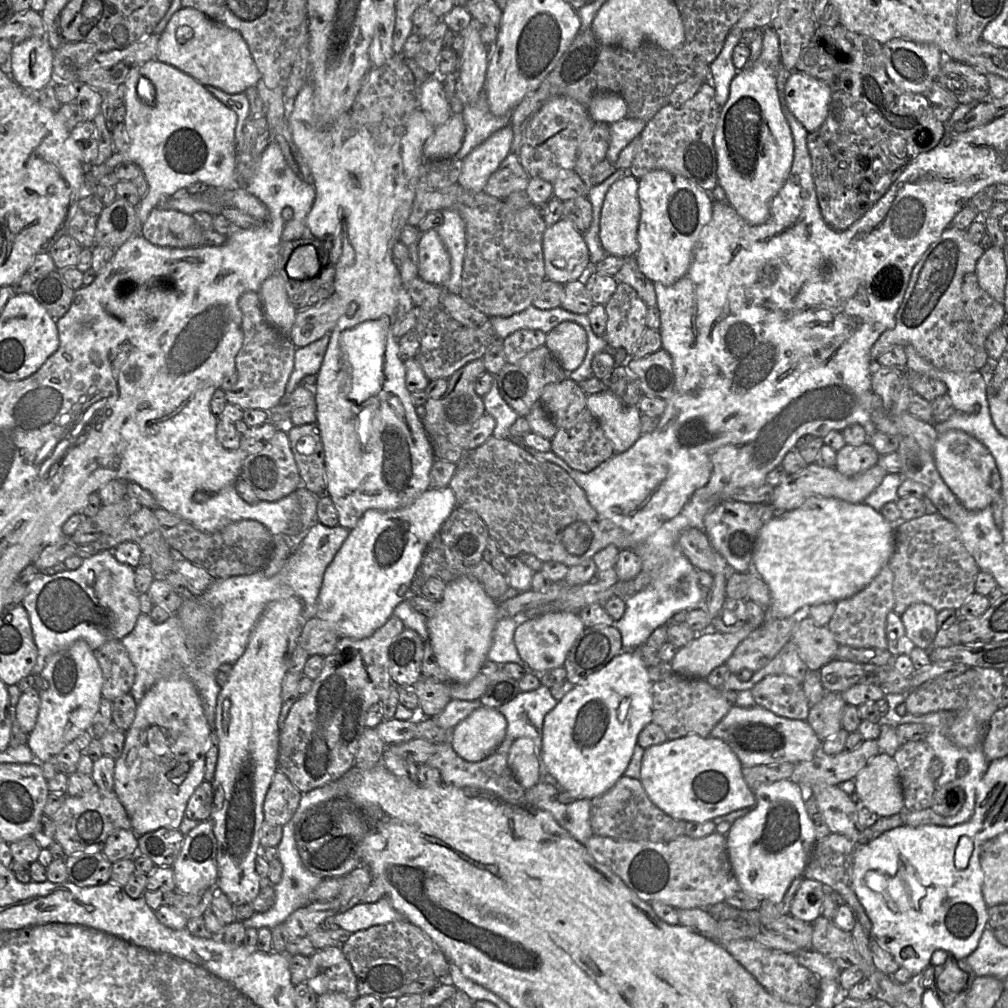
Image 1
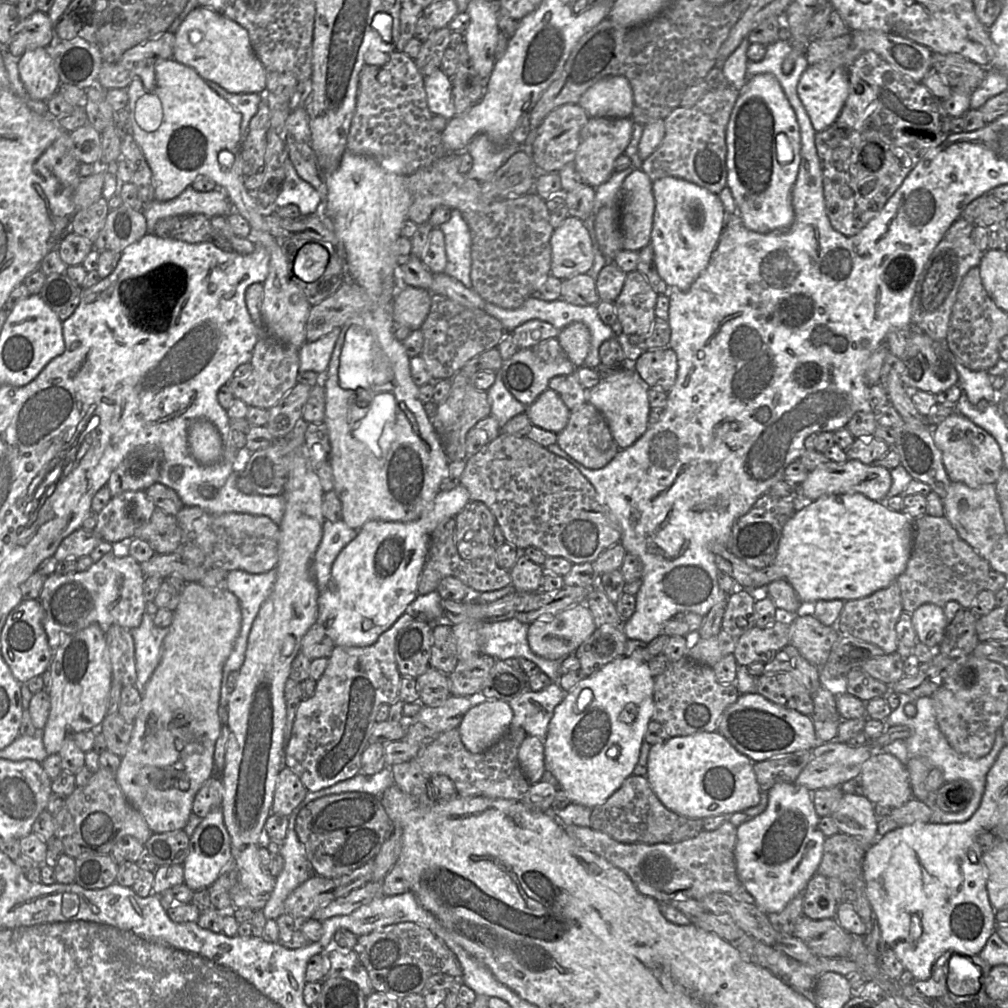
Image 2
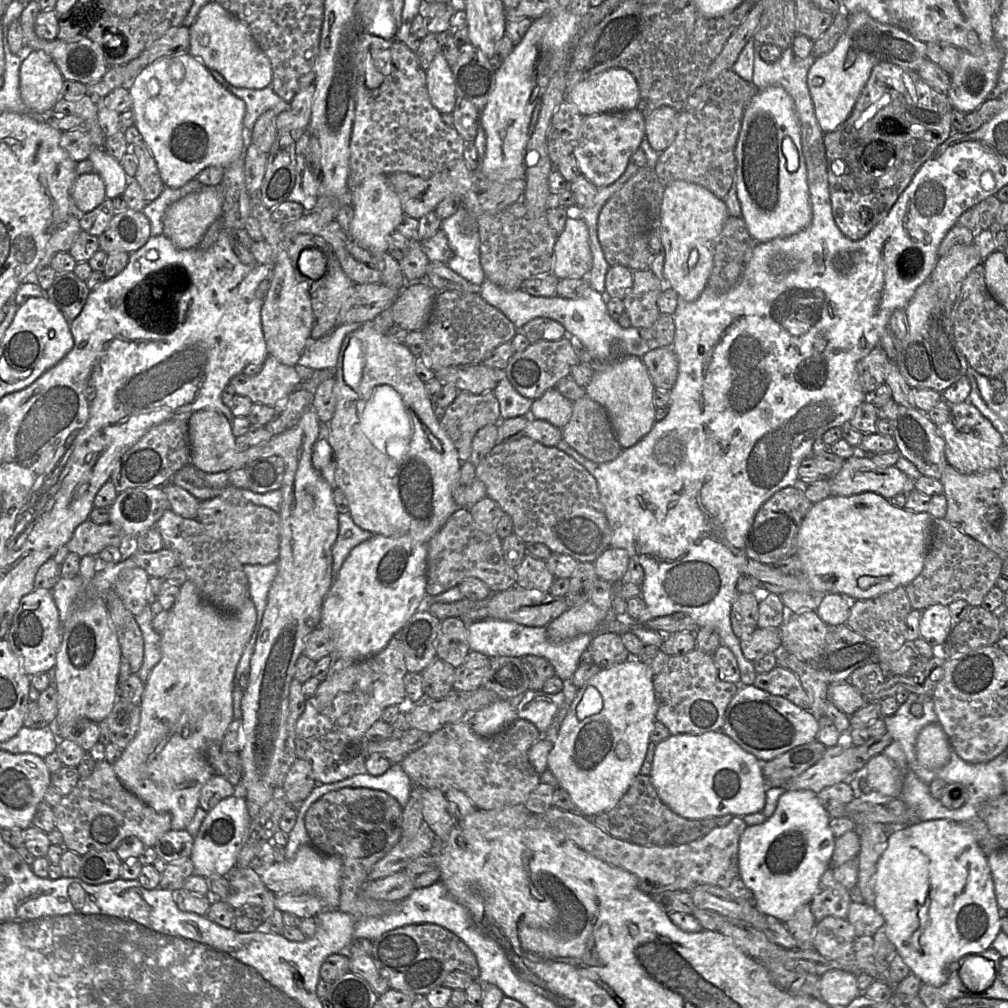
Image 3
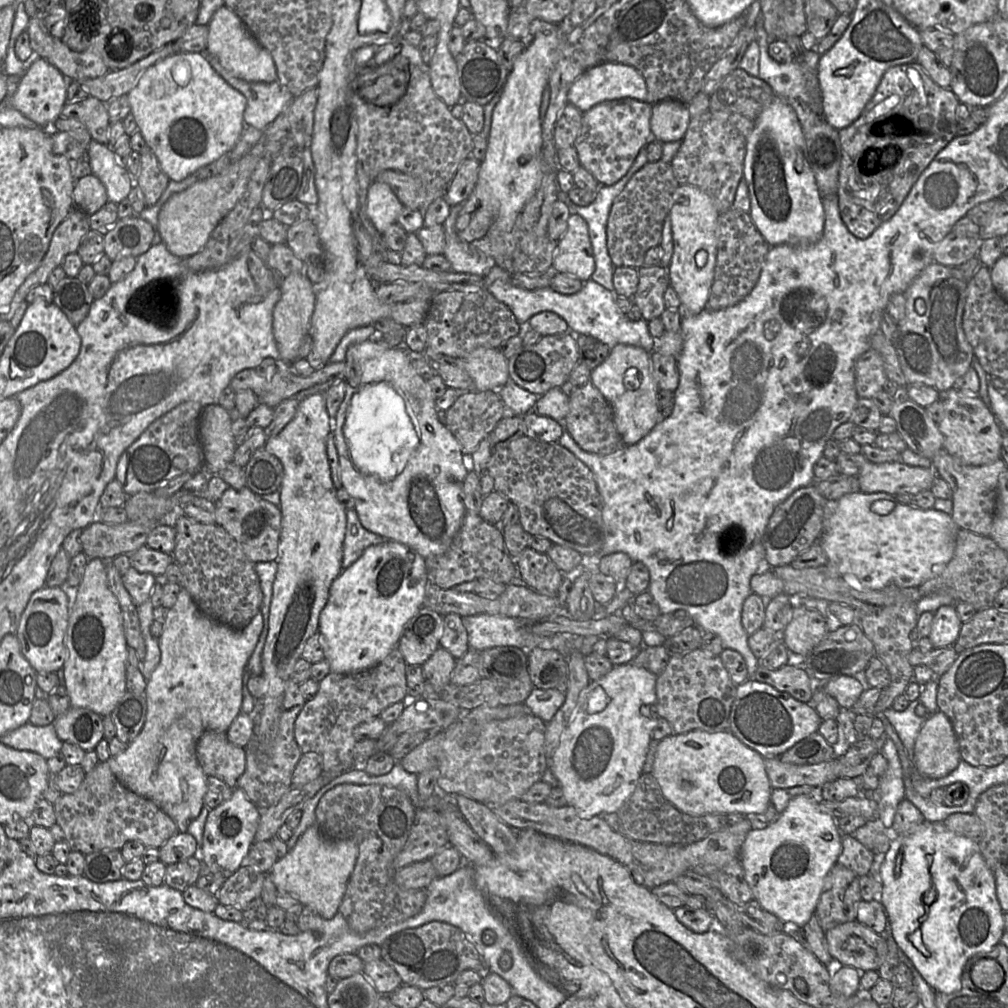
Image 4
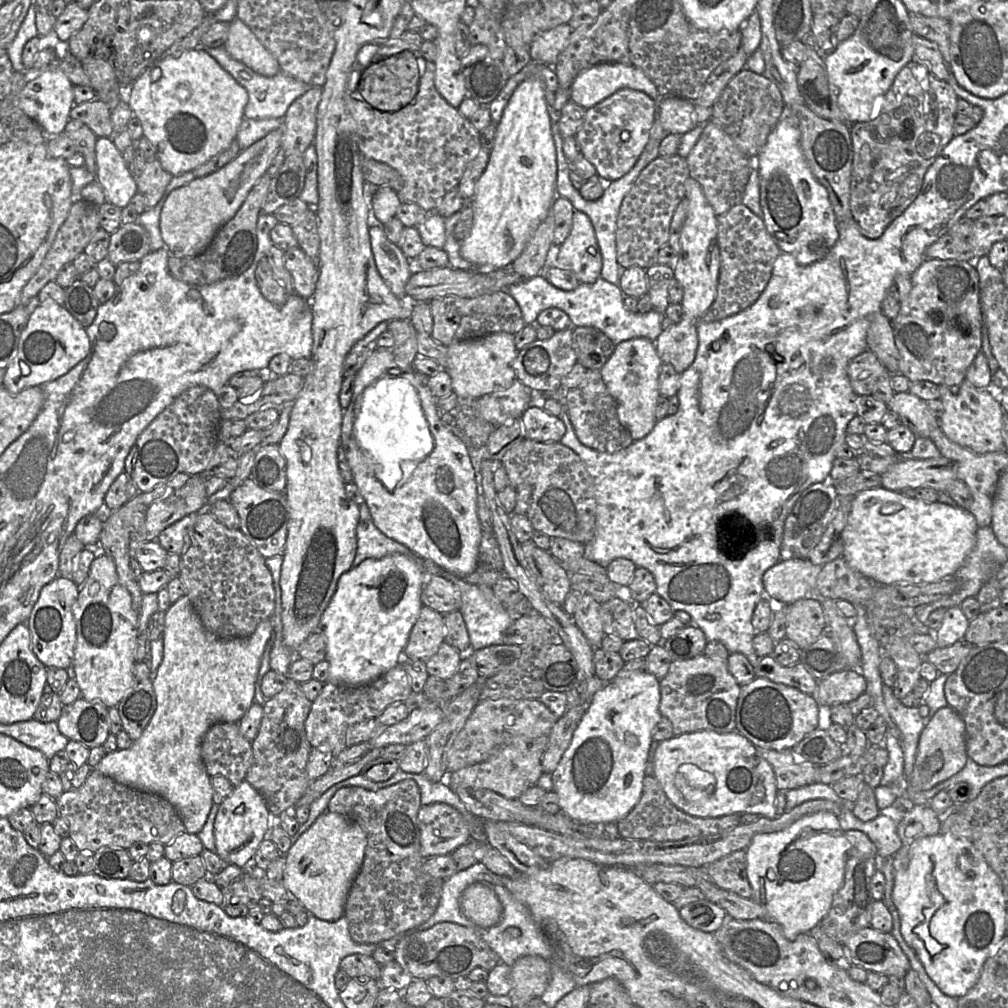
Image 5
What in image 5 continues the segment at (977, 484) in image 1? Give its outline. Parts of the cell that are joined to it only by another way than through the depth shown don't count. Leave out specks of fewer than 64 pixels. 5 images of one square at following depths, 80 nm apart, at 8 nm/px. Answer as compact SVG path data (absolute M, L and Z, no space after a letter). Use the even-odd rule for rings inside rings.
M965 380L959 386L941 385L939 388L940 400L944 406L944 413L939 420L940 427L952 442L977 454L1000 452L1004 449L1004 411L987 389L979 389Z

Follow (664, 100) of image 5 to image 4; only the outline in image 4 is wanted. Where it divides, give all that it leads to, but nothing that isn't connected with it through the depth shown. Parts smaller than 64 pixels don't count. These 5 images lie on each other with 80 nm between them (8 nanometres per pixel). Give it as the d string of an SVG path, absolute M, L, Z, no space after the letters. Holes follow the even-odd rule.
M674 99L659 101L652 108L650 120L652 137L663 144L681 141L690 120L687 104Z

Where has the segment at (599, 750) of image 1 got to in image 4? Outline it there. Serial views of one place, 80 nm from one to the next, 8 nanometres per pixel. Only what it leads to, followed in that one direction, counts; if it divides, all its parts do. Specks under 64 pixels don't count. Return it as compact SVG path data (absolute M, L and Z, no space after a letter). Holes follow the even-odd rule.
M626 663L614 666L608 674L599 680L591 681L588 686L586 686L580 692L576 707L570 718L570 722L560 737L559 745L553 753L549 767L559 782L559 787L564 793L567 806L573 807L581 818L588 819L615 812L622 807L622 805L634 792L638 780L643 773L643 765L648 753L650 741L652 740L652 731L656 727L657 721L659 719L657 714L656 679L657 676L651 673L645 667L638 667L631 663Z

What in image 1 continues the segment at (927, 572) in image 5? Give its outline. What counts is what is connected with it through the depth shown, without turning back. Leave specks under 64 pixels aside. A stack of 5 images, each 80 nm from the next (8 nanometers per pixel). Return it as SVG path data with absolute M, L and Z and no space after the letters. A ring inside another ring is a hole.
M812 497L794 510L779 512L761 528L757 550L753 557L753 570L766 583L770 592L770 604L766 608L766 621L790 617L805 605L812 606L814 604L831 601L837 602L861 591L878 575L880 570L888 564L894 552L895 526L896 524L886 521L880 511L876 511L865 503L852 504L836 498Z

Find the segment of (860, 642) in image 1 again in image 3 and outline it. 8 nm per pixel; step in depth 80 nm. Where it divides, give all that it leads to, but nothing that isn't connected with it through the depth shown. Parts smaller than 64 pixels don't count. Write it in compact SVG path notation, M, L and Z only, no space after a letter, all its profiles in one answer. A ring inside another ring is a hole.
M897 587L877 597L851 601L850 613L845 625L875 642L880 652L879 662L886 663L894 652L906 644L906 618L912 610L905 587Z

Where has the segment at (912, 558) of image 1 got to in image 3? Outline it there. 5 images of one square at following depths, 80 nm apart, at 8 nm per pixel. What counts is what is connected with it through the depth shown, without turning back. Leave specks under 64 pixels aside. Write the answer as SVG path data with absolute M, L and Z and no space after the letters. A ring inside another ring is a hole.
M933 519L930 543L921 573L905 586L913 610L923 611L935 604L948 606L964 600L972 607L980 607L986 594L1004 568L1004 560L985 545L964 534L946 519Z

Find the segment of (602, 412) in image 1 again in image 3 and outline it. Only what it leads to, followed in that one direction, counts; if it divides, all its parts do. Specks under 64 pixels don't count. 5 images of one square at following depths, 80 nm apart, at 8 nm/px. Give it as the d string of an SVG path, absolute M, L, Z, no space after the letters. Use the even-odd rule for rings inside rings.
M626 356L596 371L586 387L586 395L606 409L618 442L623 449L627 449L643 439L656 423L654 390L642 359L638 356Z

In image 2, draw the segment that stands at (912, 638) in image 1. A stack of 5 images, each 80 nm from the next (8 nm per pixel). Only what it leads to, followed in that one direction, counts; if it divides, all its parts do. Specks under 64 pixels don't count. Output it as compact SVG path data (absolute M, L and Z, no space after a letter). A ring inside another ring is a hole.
M931 603L922 604L911 613L911 621L917 641L936 649L947 628L943 608Z

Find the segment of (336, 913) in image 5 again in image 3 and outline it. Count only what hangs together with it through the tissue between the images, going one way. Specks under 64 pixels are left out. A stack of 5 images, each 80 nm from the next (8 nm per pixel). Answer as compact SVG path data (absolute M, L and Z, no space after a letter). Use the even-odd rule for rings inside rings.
M309 843L300 846L292 859L272 864L262 864L256 859L251 866L259 875L267 890L275 895L293 893L306 893L317 896L323 902L323 910L338 908L342 882L342 860L338 856L324 855Z

